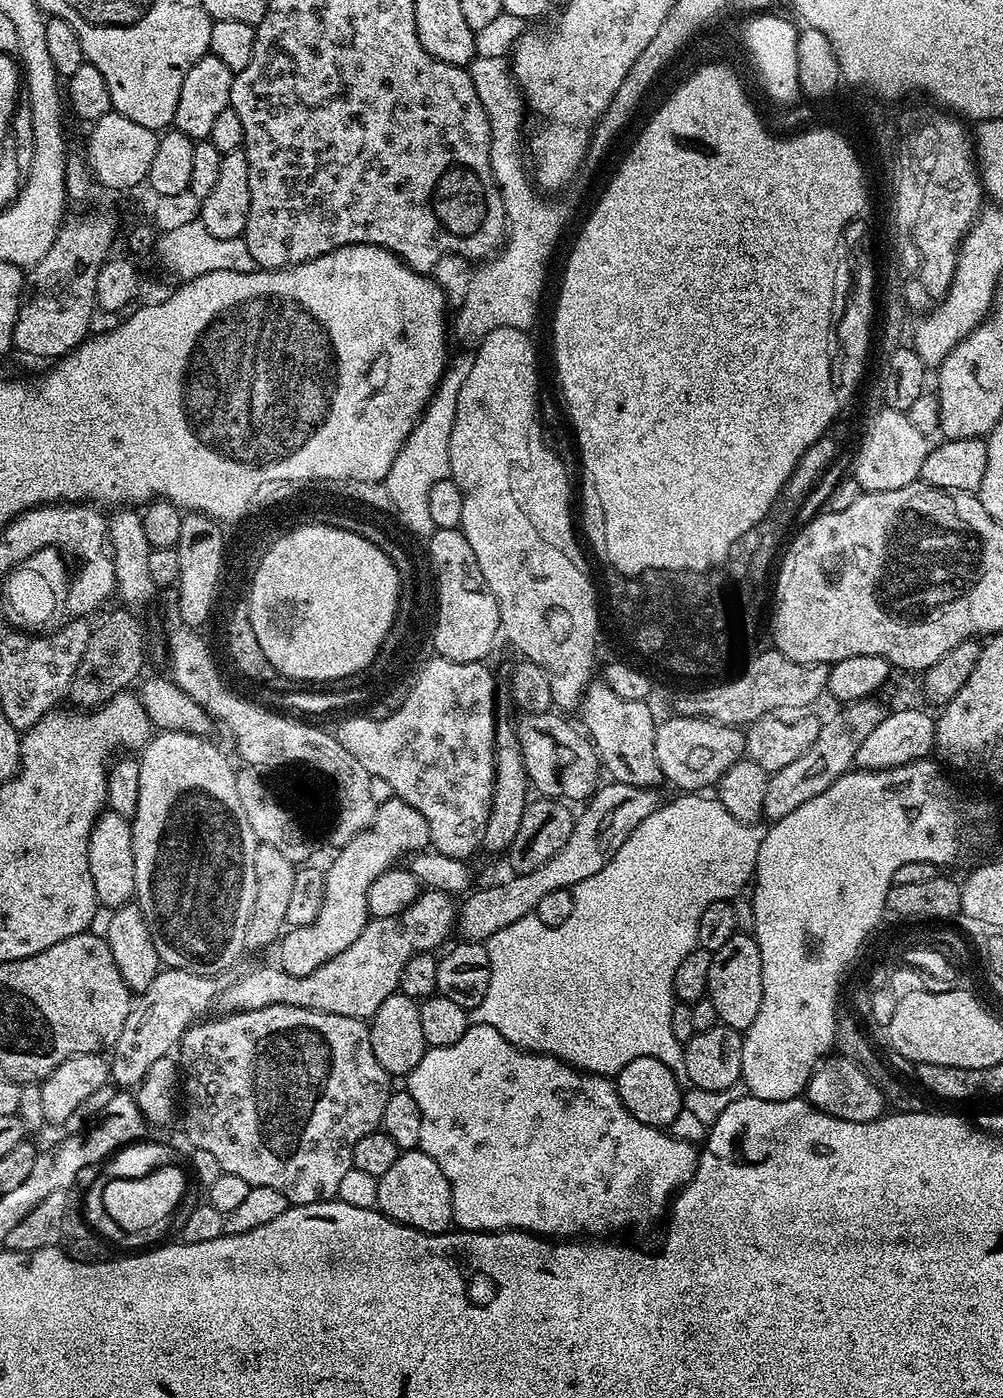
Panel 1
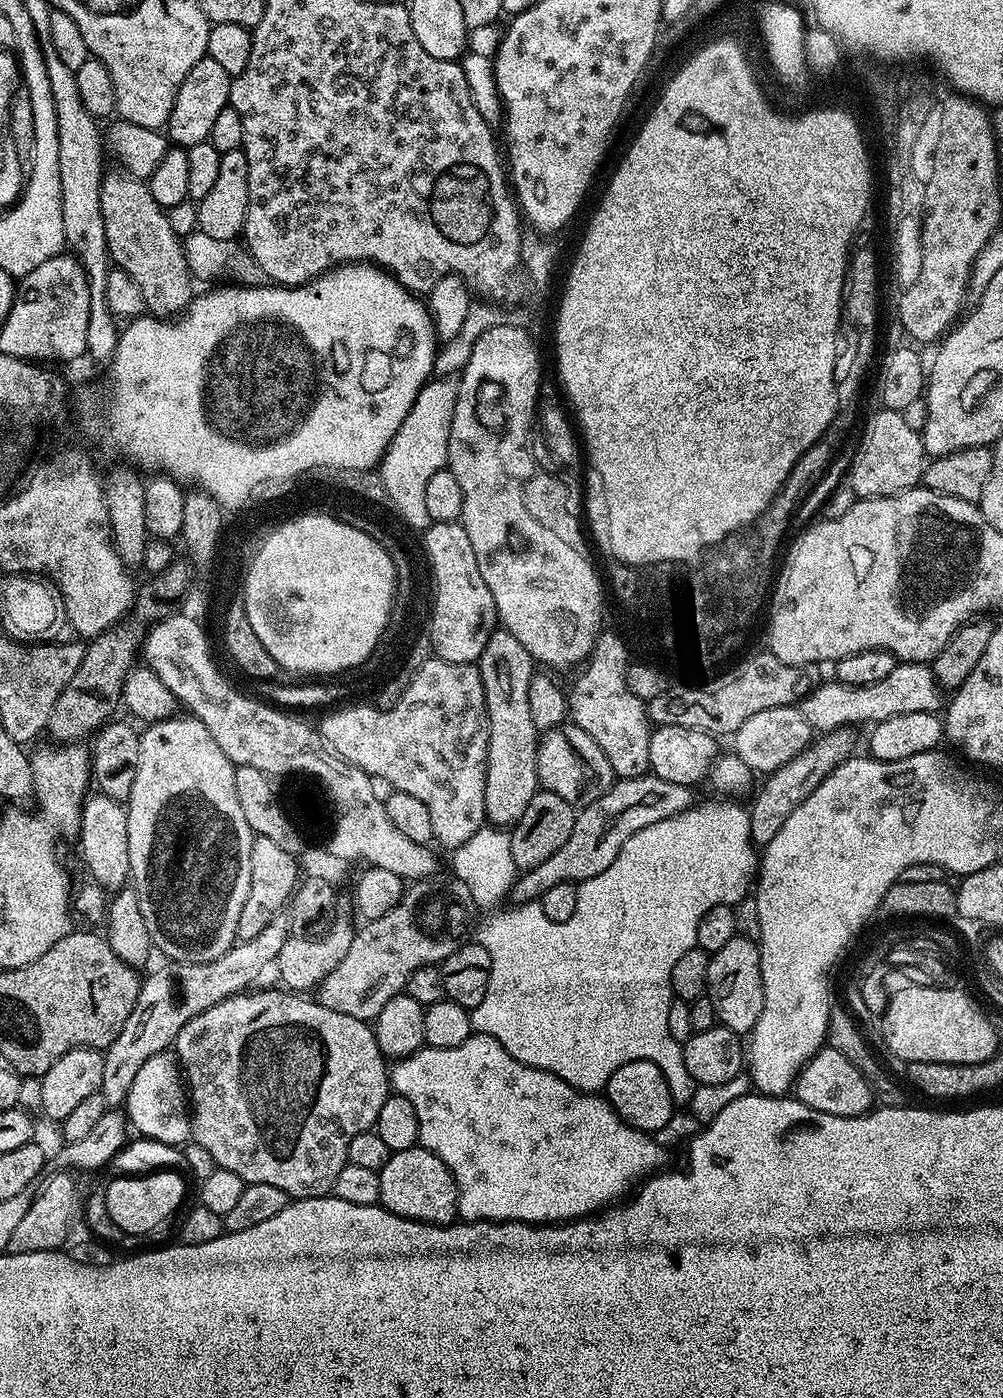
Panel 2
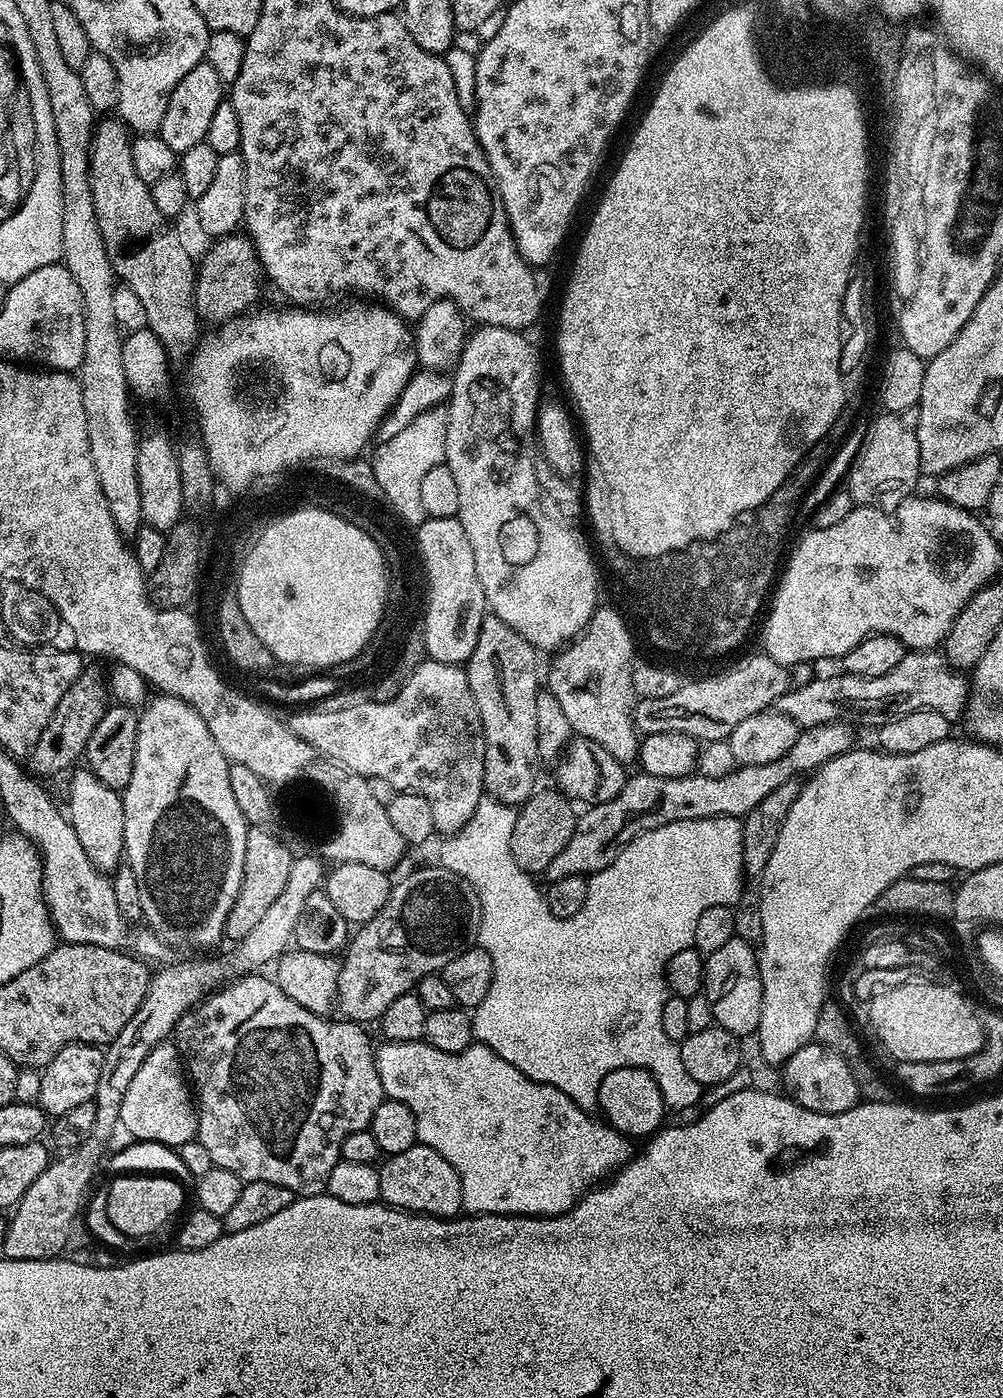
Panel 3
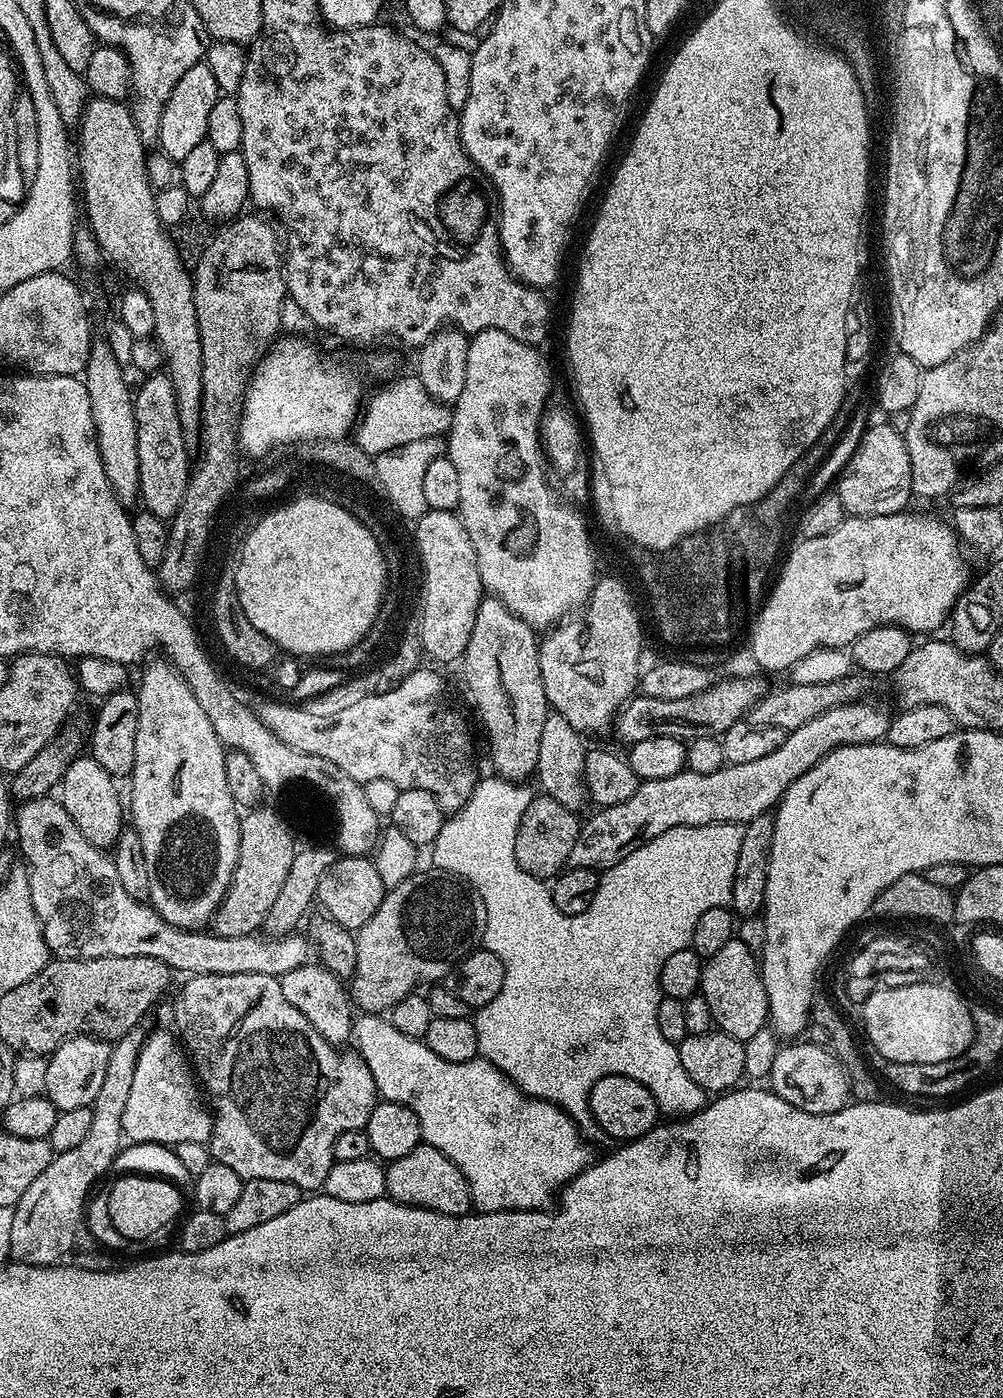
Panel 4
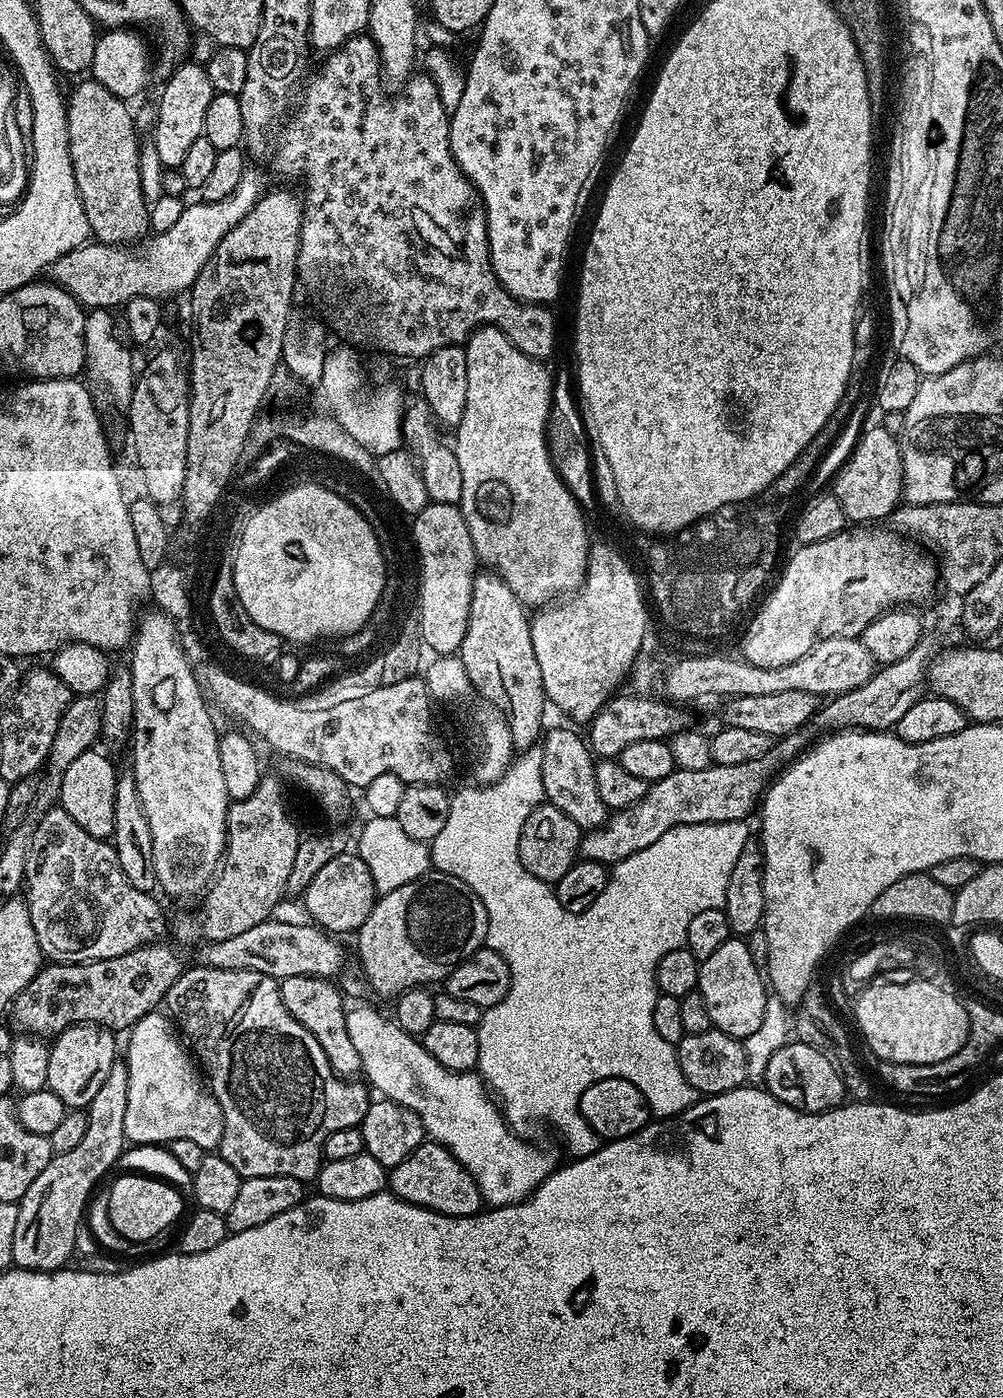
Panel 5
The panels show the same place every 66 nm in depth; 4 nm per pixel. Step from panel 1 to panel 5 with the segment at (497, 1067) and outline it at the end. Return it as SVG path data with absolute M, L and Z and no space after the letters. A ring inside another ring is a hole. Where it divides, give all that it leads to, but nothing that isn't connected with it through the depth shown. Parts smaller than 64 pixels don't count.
M349 1007L345 1011L346 1016L346 1030L350 1034L350 1043L358 1049L358 1058L360 1059L360 1066L362 1069L362 1076L365 1081L373 1089L377 1088L379 1095L385 1100L393 1100L398 1102L402 1106L406 1106L410 1110L414 1110L414 1114L418 1114L418 1118L422 1122L425 1133L435 1143L442 1145L444 1148L450 1150L450 1154L454 1154L454 1158L458 1158L458 1162L462 1165L463 1168L468 1170L468 1173L474 1178L474 1182L478 1186L480 1191L480 1199L485 1205L491 1206L493 1208L501 1208L507 1204L520 1204L524 1200L527 1200L529 1196L532 1195L532 1192L538 1185L541 1184L549 1174L556 1171L558 1167L558 1161L551 1156L548 1152L543 1152L540 1148L535 1148L532 1144L527 1144L524 1141L525 1137L523 1135L517 1134L510 1127L507 1120L504 1119L504 1113L500 1111L497 1101L493 1099L490 1095L485 1083L480 1079L479 1075L475 1071L471 1072L455 1072L454 1070L446 1070L446 1066L442 1066L442 1062L438 1062L434 1058L434 1054L430 1054L427 1050L424 1049L423 1043L417 1037L410 1035L406 1030L402 1030L402 1026L396 1024L395 1019L391 1015L383 1016L376 1008L352 1008Z

